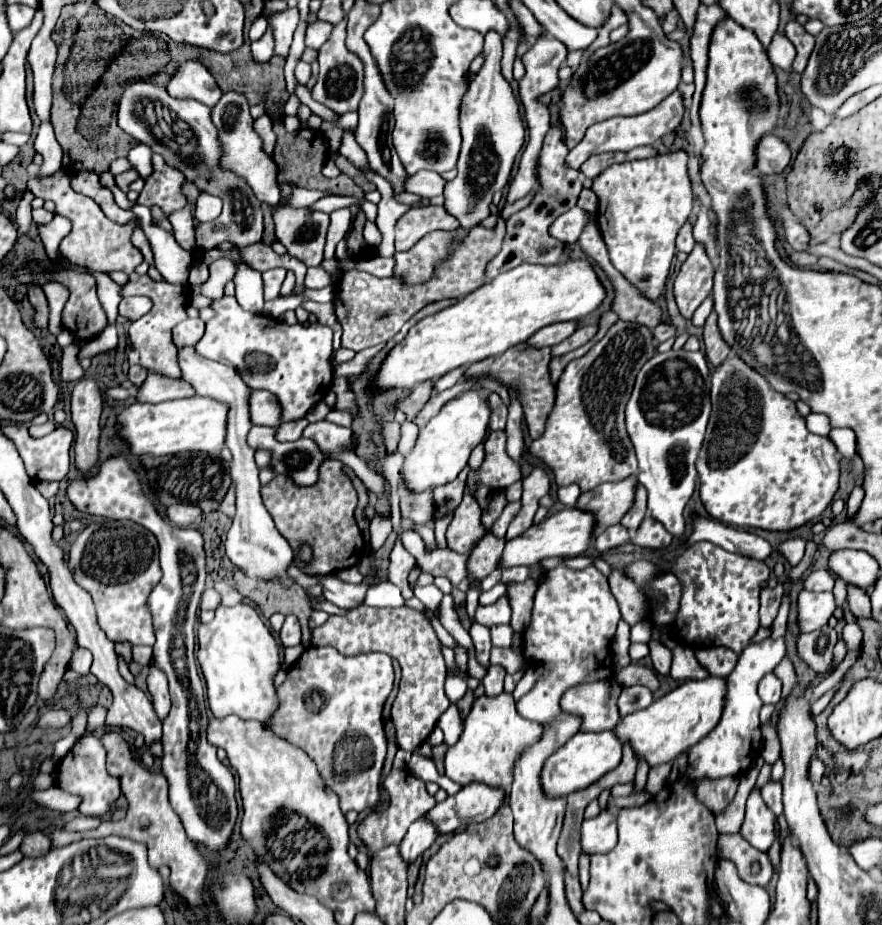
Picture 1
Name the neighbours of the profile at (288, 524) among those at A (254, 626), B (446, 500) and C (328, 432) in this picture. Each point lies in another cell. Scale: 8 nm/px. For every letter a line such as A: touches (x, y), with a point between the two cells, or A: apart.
A: apart
B: apart
C: touches (339, 460)

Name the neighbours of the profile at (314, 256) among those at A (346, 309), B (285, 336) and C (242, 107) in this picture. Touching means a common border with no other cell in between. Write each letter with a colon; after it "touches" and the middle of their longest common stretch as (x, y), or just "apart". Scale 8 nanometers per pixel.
A: apart
B: apart
C: touches (280, 194)

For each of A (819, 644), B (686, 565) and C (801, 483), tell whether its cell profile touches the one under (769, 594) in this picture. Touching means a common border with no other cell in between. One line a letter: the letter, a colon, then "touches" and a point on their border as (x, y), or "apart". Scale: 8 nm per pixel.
A: apart
B: touches (759, 605)
C: apart

